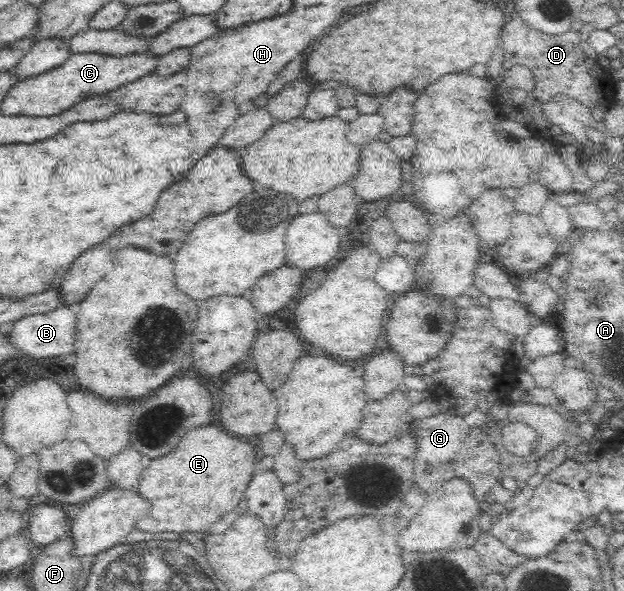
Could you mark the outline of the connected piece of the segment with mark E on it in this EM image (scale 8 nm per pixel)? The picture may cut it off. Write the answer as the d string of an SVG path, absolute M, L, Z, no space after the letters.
M202 425L188 431L180 445L164 457L150 461L142 481L138 483L139 494L151 501L148 516L140 519L136 528L140 531L208 531L216 521L225 521L240 511L240 501L245 499L246 489L259 468L259 452L250 443L228 435L216 425Z

